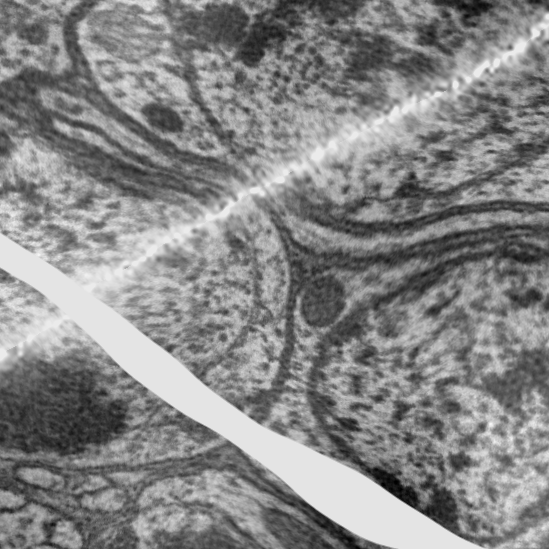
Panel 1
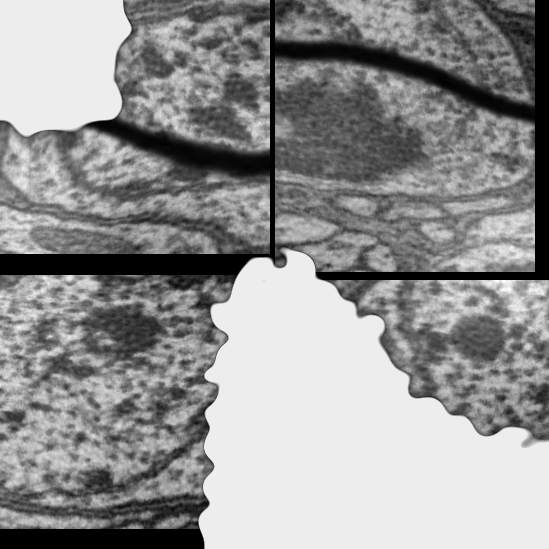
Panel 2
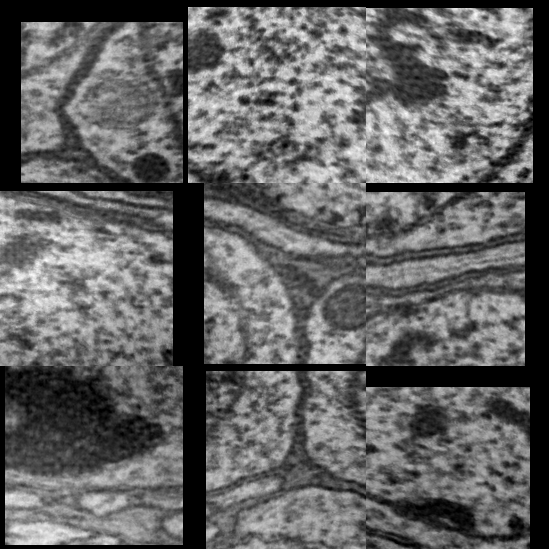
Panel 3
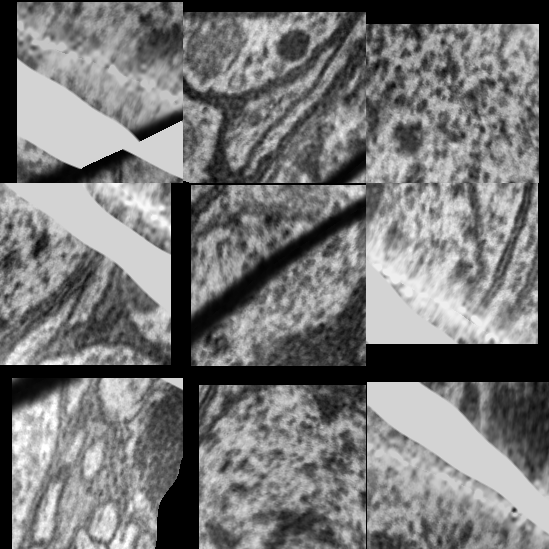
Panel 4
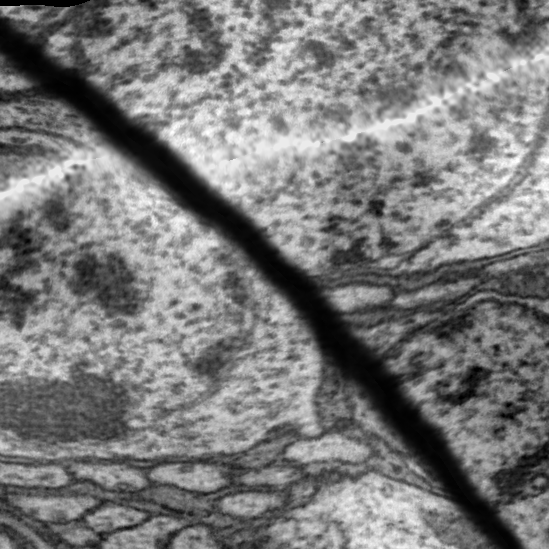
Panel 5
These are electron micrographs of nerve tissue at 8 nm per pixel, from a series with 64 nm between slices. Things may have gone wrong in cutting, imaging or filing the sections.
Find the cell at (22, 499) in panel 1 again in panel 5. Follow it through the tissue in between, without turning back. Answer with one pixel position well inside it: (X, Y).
(110, 517)

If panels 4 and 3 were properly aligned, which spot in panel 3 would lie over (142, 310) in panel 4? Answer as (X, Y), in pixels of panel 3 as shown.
(327, 316)

